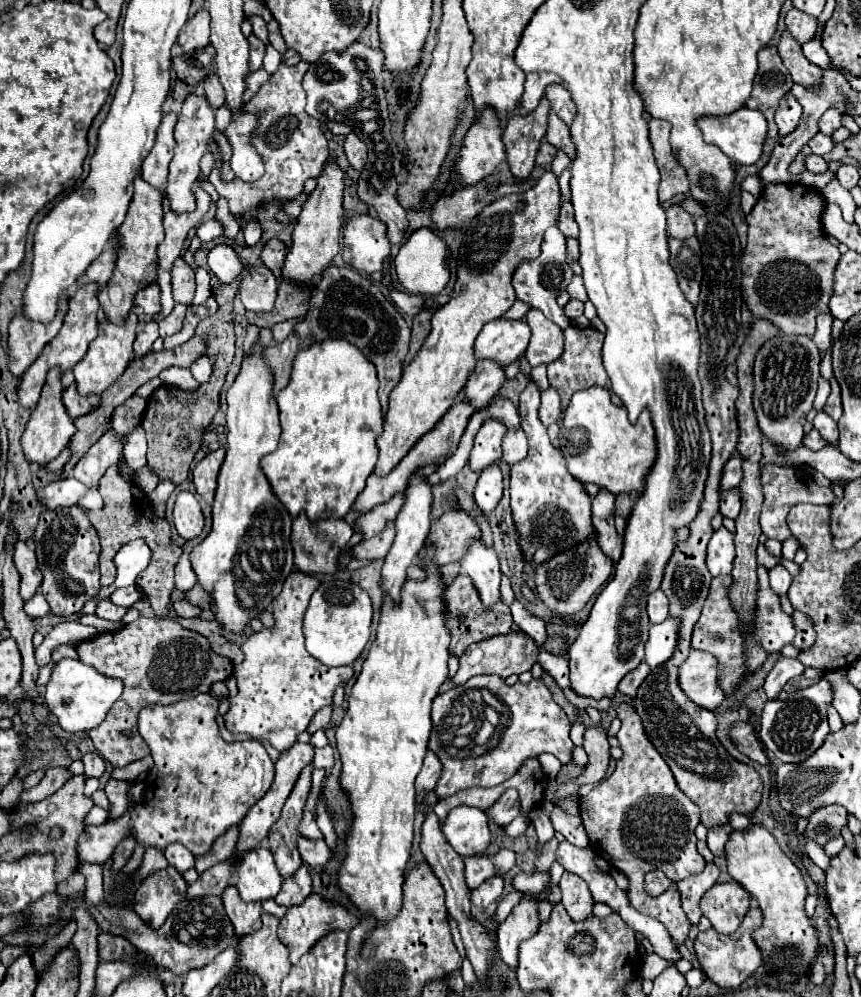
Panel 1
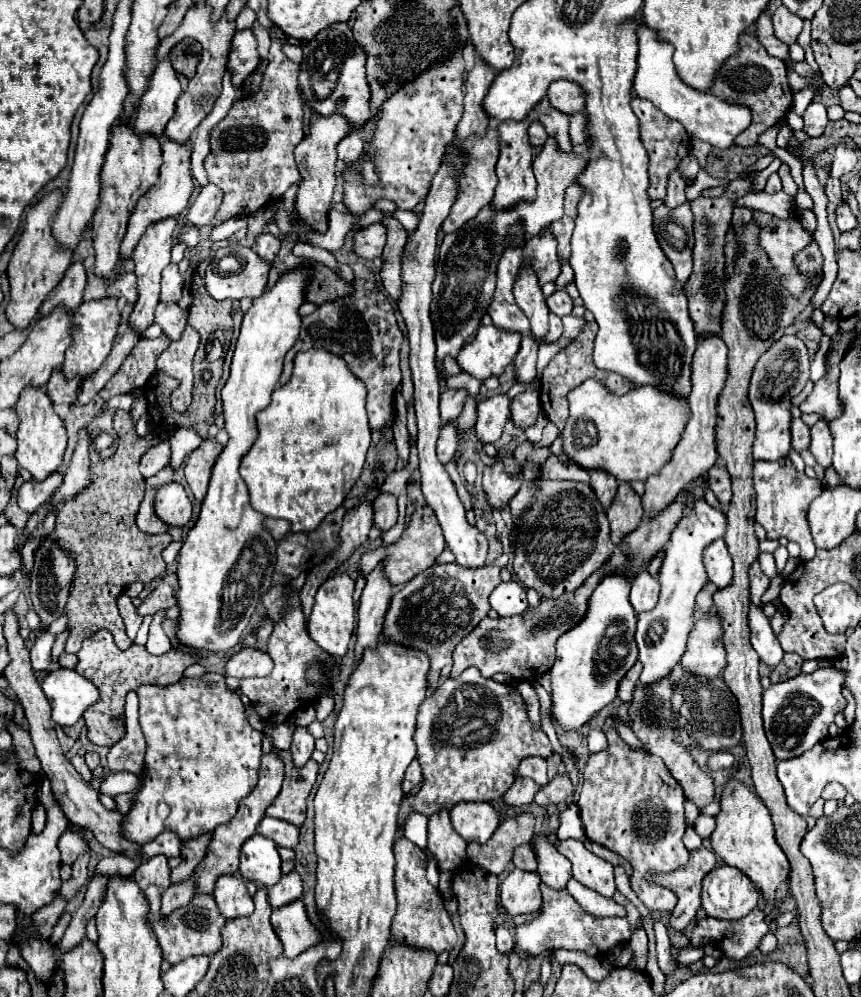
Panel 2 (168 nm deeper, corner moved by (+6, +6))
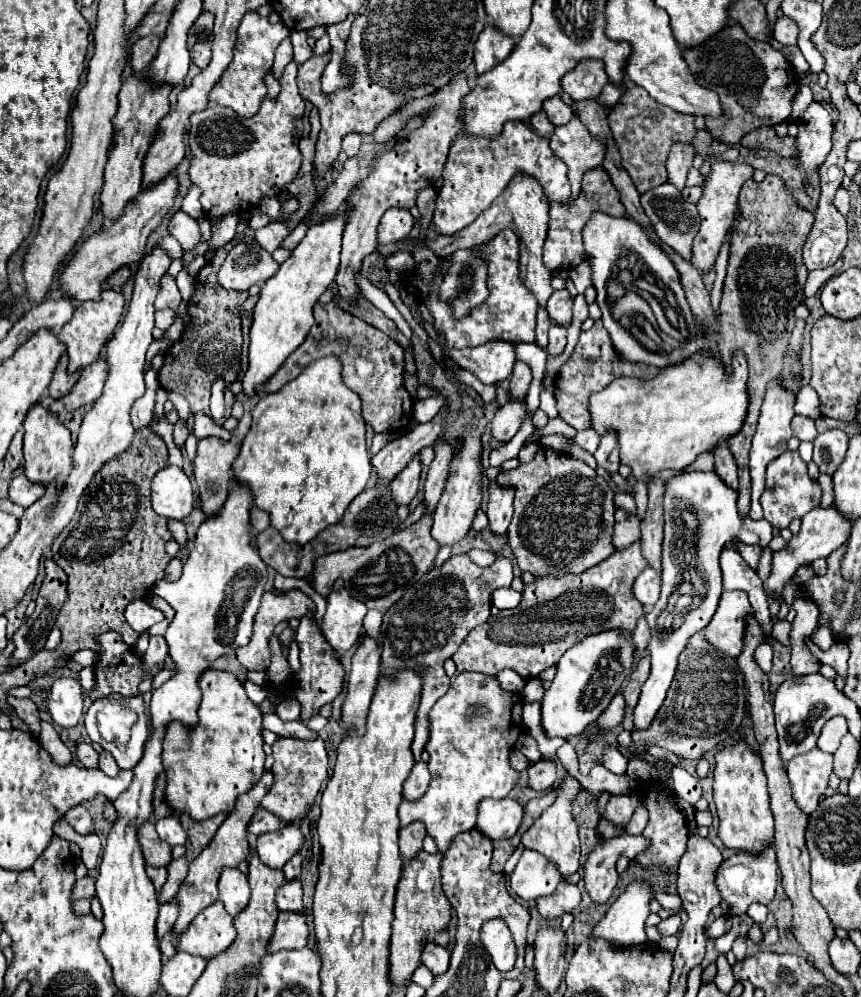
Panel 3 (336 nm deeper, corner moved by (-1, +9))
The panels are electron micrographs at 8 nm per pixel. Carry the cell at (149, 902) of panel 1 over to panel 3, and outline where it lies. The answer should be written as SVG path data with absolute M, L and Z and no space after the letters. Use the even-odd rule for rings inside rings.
M147 867L147 875L155 885L155 891L161 891L163 883L167 881L167 869L165 867Z

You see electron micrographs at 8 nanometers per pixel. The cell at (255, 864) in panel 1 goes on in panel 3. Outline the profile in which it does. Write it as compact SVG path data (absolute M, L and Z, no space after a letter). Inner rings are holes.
M287 825L283 831L263 833L257 837L255 851L259 859L271 869L283 869L283 865L301 849L303 835L297 825Z

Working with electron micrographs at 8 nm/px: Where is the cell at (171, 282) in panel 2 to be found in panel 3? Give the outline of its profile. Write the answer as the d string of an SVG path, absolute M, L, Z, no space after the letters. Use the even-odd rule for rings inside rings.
M169 273L161 279L161 291L155 299L155 309L165 309L165 307L171 307L171 309L177 309L181 305L181 293L177 289L177 283L175 283L175 277L171 277Z

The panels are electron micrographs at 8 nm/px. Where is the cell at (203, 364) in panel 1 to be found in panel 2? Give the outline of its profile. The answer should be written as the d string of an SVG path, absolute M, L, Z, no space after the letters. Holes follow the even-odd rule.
M158 304L156 306L156 312L154 312L154 322L162 326L162 332L170 338L170 340L178 340L184 326L186 326L186 320L188 320L188 314L186 310L182 310L178 304Z

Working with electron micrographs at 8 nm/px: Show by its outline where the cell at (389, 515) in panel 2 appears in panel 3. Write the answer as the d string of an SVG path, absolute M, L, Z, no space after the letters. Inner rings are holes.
M415 457L415 461L411 461L391 483L391 495L393 501L401 507L401 505L409 505L413 501L413 497L417 495L419 489L419 473L421 473L421 461L419 457Z

